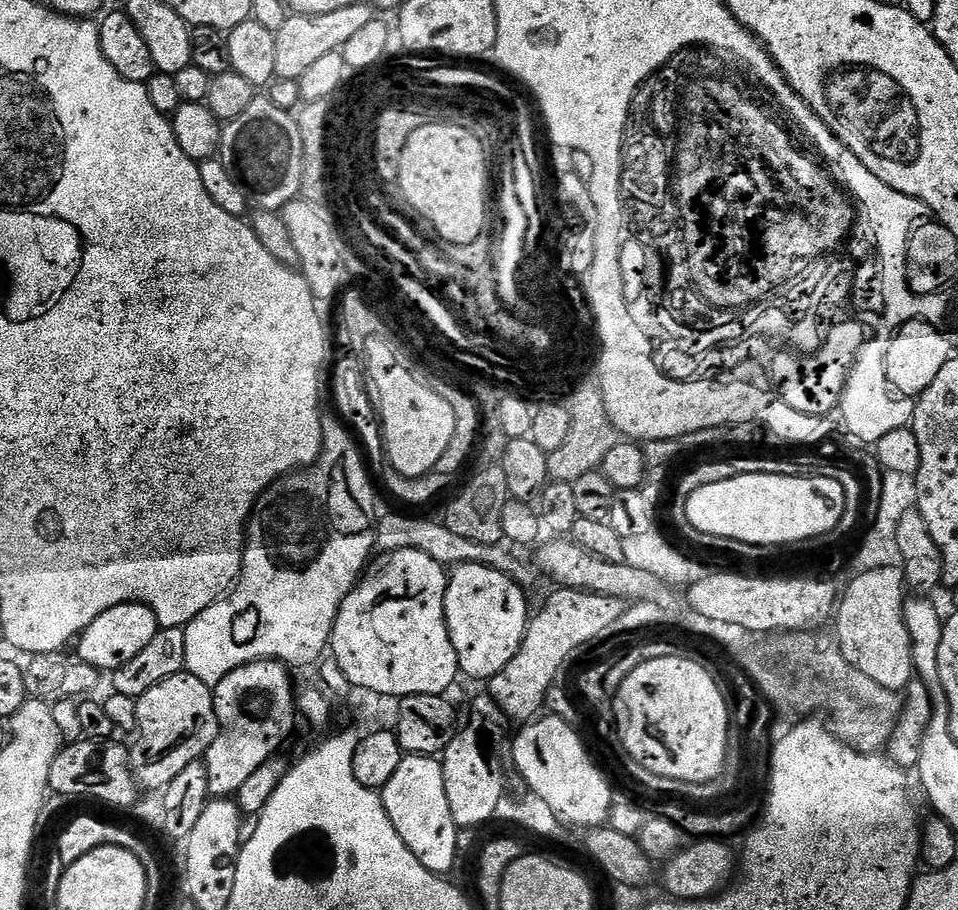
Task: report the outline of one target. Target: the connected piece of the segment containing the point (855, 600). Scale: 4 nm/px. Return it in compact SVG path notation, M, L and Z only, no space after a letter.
M889 566L880 569L870 570L869 573L862 574L861 577L856 577L853 580L848 580L846 586L848 589L843 589L842 595L839 597L838 603L834 608L834 621L836 620L836 644L840 647L840 656L853 668L856 672L861 672L865 677L863 678L867 683L876 684L879 688L887 688L889 690L897 690L896 688L903 689L910 680L909 661L906 659L906 631L902 619L902 599L900 600L900 586L902 587L902 576L899 571L895 572L895 567Z

